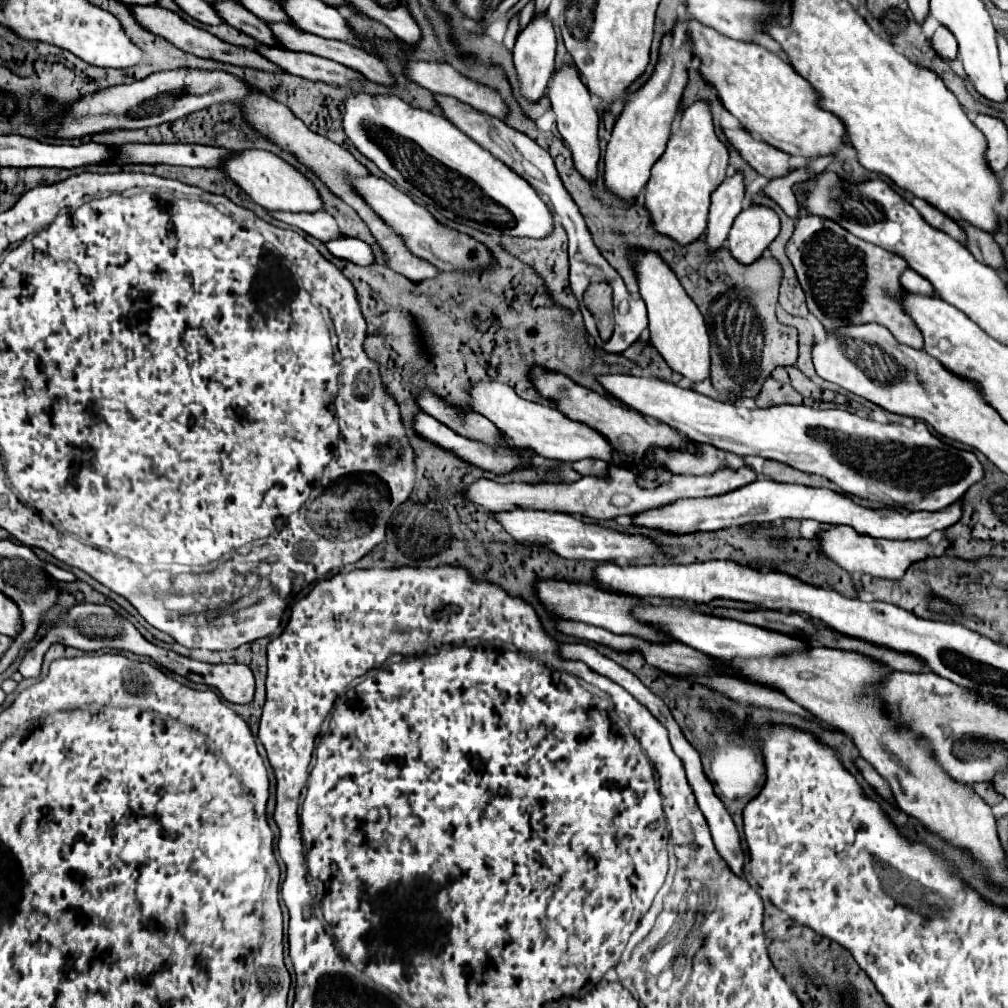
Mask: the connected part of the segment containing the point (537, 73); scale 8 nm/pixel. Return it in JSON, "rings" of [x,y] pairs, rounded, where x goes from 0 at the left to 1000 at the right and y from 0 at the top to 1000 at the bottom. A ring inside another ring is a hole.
{"rings":[[[543,16],[531,18],[513,38],[513,44],[509,50],[509,62],[515,77],[515,91],[523,101],[535,101],[543,91],[545,77],[551,69],[551,44],[553,44],[551,32]]]}

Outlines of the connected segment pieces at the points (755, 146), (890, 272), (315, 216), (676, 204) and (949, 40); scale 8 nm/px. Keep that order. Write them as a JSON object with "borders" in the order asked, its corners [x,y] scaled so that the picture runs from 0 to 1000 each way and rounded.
{"borders":[[[[717,127],[719,137],[725,141],[725,145],[735,153],[735,157],[755,175],[759,175],[761,179],[769,177],[769,175],[779,175],[783,171],[783,155],[763,143],[759,143],[757,139],[749,139],[743,131],[739,131],[737,127]]],[[[813,214],[793,216],[789,232],[781,244],[781,254],[801,294],[803,308],[818,325],[830,327],[842,321],[870,319],[878,323],[894,341],[912,347],[916,345],[914,329],[892,302],[892,274],[900,266],[900,260],[894,258],[894,254],[844,234],[838,226],[826,222],[826,218]]],[[[318,208],[318,210],[267,210],[267,212],[273,218],[293,224],[318,240],[338,236],[332,216],[328,216],[322,208]]],[[[689,101],[684,105],[674,121],[674,131],[664,137],[662,149],[658,155],[652,159],[652,163],[646,169],[646,179],[640,185],[640,206],[644,210],[644,216],[650,224],[650,228],[658,234],[664,234],[672,238],[672,242],[686,242],[688,238],[695,236],[701,226],[701,212],[703,212],[703,202],[705,202],[705,190],[711,188],[711,183],[721,175],[721,159],[723,151],[721,145],[709,135],[707,129],[707,119],[705,119],[705,109],[701,101]]],[[[932,26],[924,38],[924,48],[930,52],[936,60],[947,60],[949,58],[949,40],[943,32],[939,32],[936,26]]]]}

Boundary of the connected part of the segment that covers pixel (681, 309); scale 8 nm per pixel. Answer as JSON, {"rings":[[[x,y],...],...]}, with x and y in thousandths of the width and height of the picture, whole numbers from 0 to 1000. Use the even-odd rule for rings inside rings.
{"rings":[[[624,248],[624,256],[630,258],[630,270],[634,278],[634,292],[644,310],[644,331],[648,343],[664,361],[664,365],[688,381],[699,379],[703,371],[703,333],[695,310],[689,306],[689,300],[680,292],[678,284],[672,280],[672,274],[650,250],[632,250]]]}

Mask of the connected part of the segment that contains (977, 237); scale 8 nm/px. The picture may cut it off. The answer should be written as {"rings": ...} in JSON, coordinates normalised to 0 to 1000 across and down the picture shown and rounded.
{"rings":[[[949,218],[949,222],[955,226],[957,234],[959,234],[959,248],[975,262],[987,266],[987,268],[997,268],[997,256],[991,248],[991,244],[987,242],[985,234],[981,230],[975,230],[973,226],[969,224],[963,224],[963,222],[957,222],[955,218]]]}

